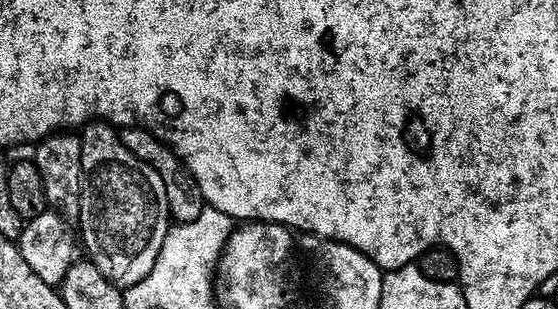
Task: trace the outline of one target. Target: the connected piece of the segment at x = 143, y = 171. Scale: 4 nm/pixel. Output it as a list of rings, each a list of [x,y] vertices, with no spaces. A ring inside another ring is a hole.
[[[89,120],[80,131],[81,137],[81,171],[82,171],[82,191],[79,195],[79,207],[76,221],[80,223],[78,233],[80,241],[82,241],[89,253],[89,260],[100,269],[104,277],[108,277],[113,284],[120,289],[131,287],[138,284],[151,272],[152,266],[155,264],[156,256],[163,245],[164,237],[170,228],[170,210],[168,209],[167,197],[165,196],[164,183],[159,173],[147,162],[141,161],[122,141],[119,139],[117,128],[113,124],[107,123],[106,120]]]

